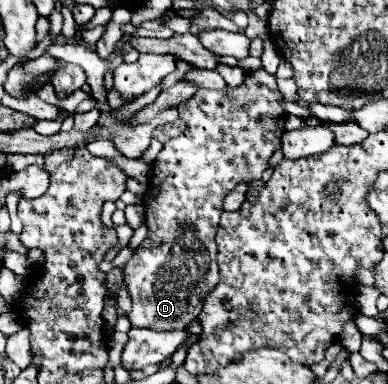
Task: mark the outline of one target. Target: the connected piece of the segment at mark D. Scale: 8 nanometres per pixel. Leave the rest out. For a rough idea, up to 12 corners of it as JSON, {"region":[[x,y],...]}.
{"region":[[263,68],[197,90],[143,196],[133,328],[187,330],[219,282],[225,196],[285,108]]}

